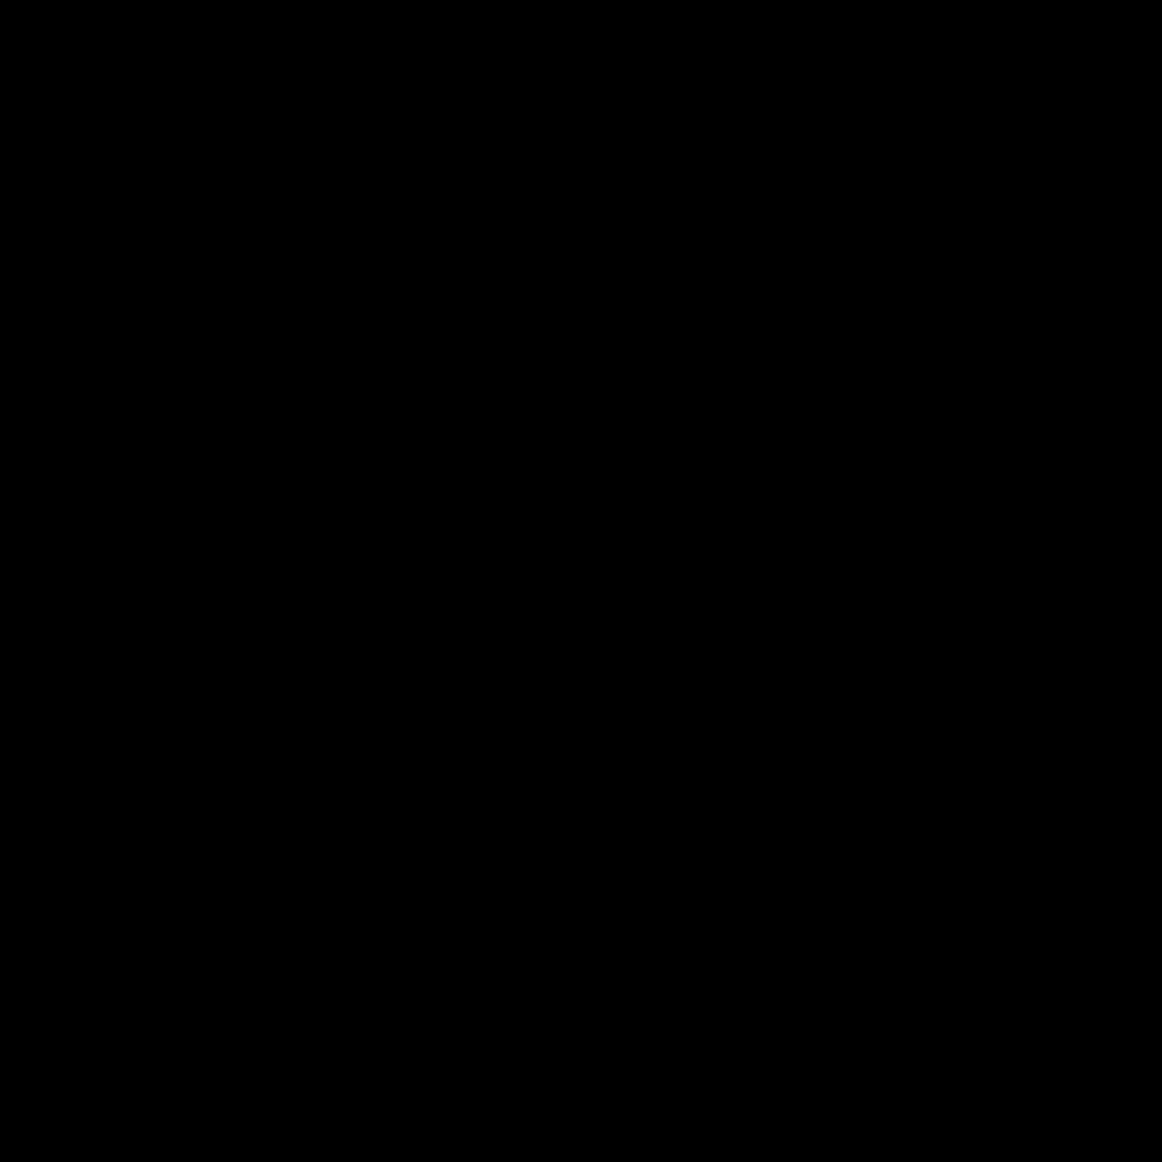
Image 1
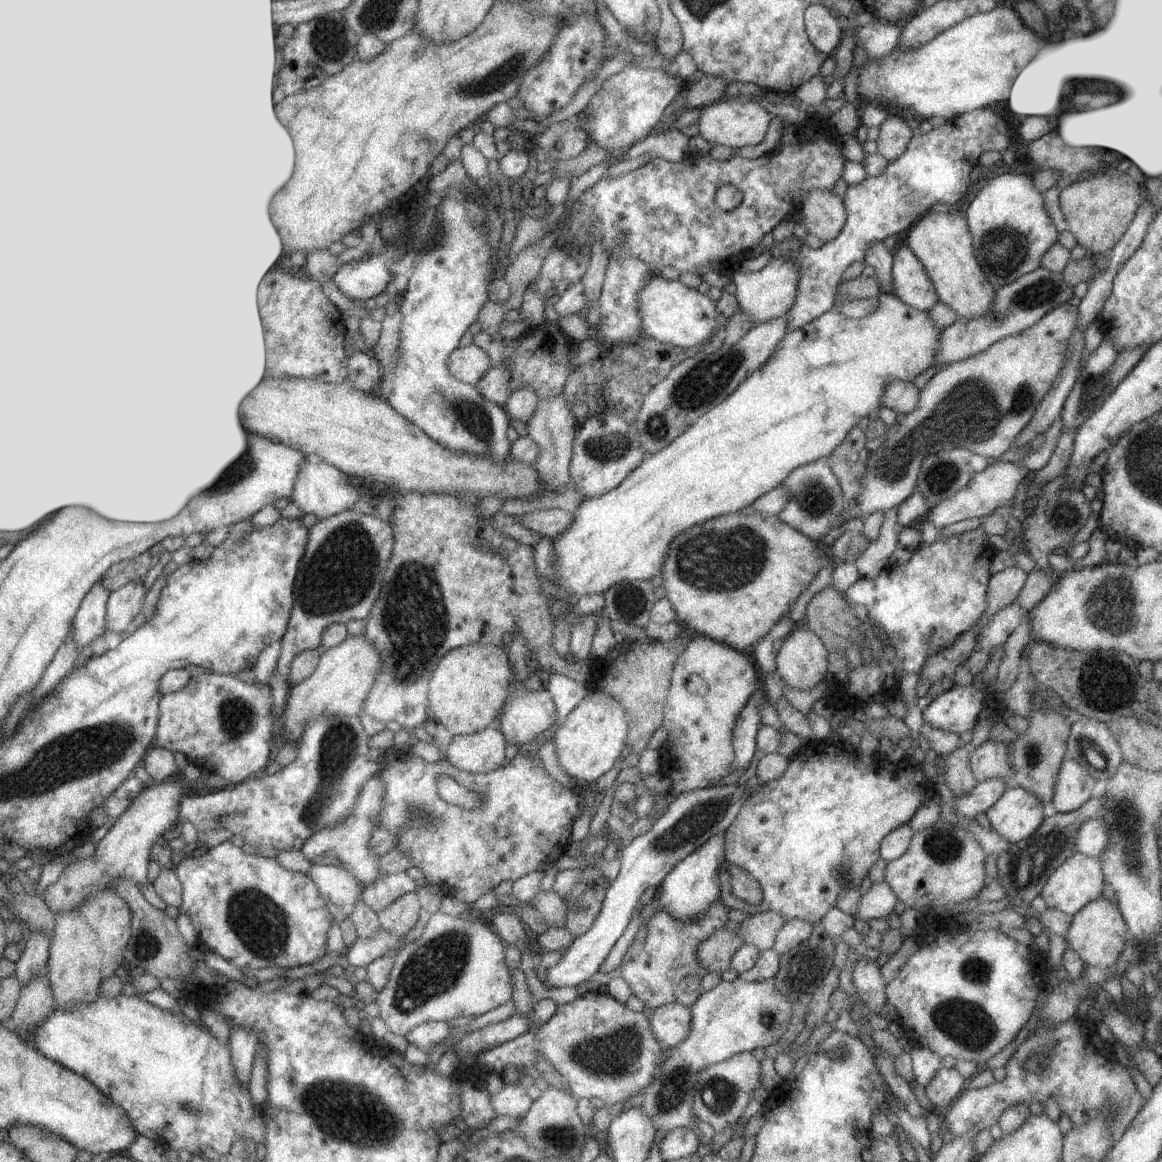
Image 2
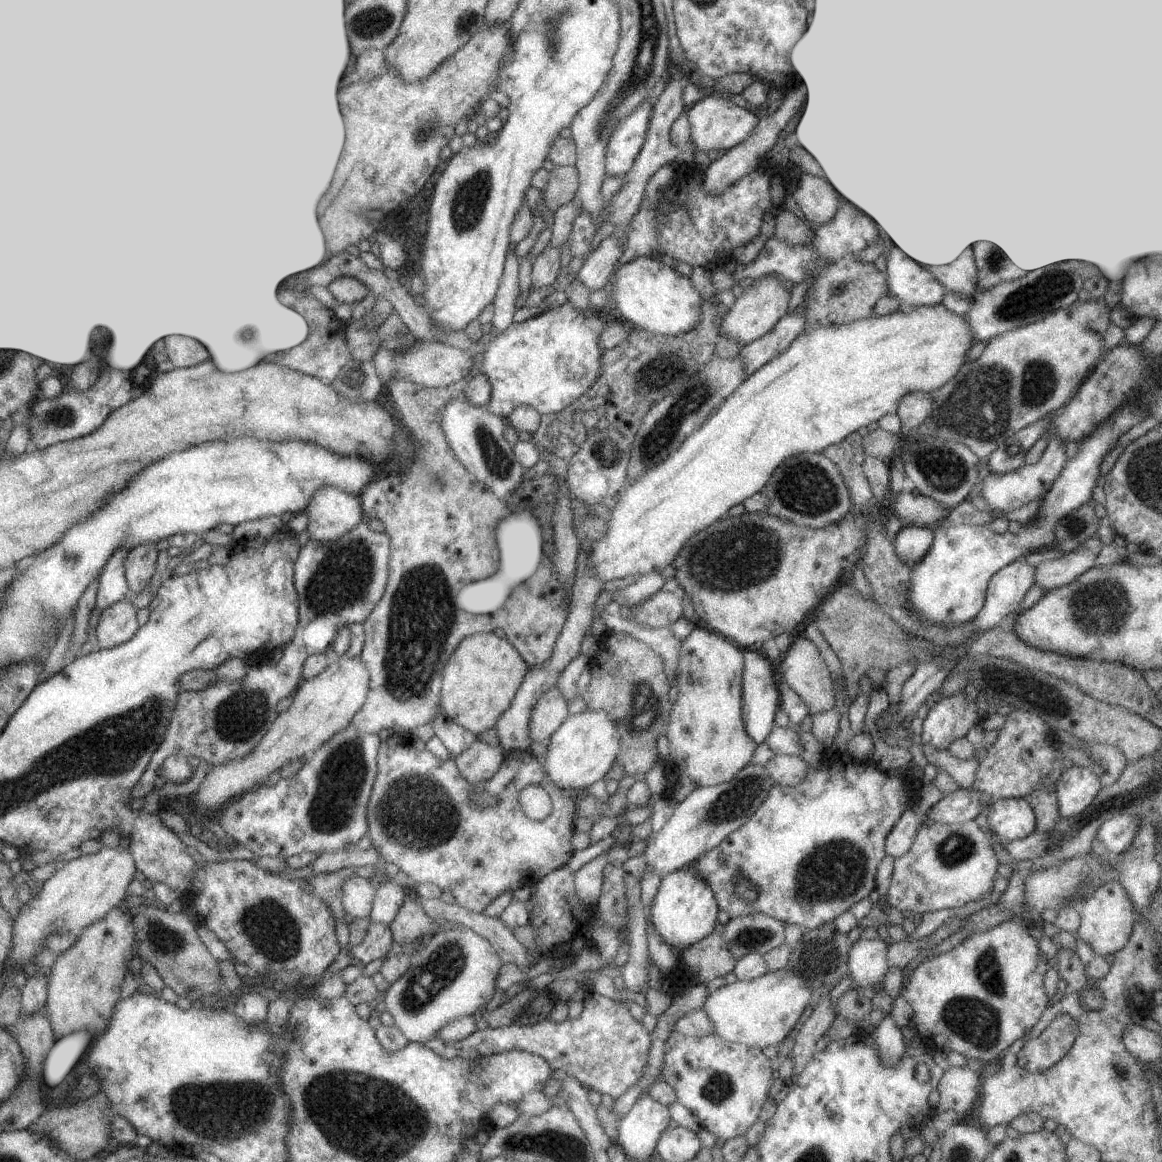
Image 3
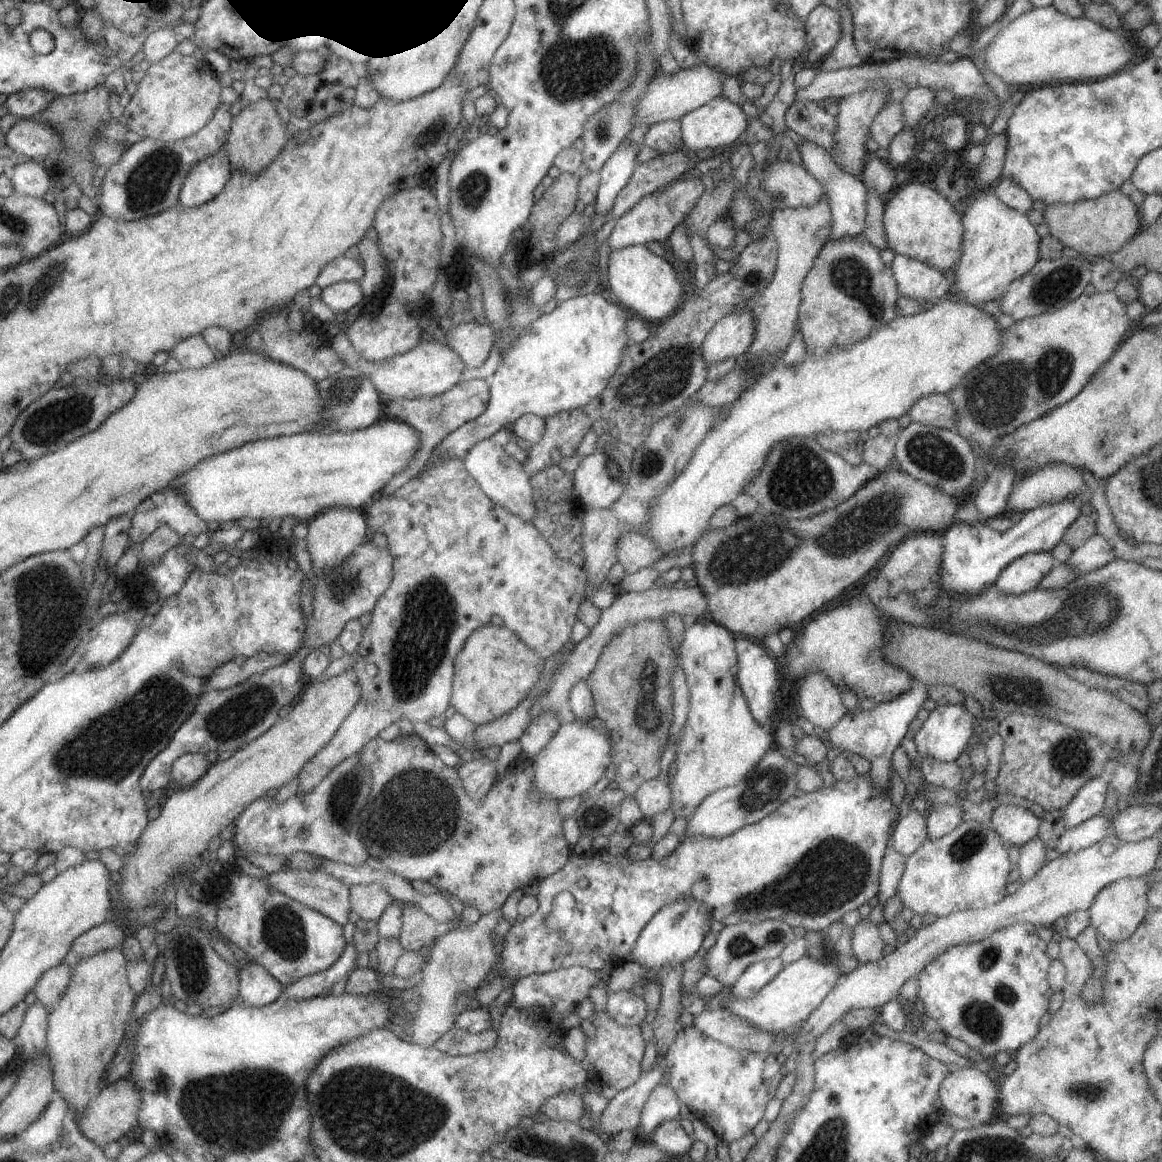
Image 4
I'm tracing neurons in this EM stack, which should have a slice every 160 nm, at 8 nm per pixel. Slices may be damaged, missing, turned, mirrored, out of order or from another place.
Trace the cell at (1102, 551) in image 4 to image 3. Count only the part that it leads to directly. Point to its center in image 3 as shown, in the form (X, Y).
(1052, 575)

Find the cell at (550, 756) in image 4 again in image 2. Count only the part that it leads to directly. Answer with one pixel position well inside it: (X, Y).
(587, 745)

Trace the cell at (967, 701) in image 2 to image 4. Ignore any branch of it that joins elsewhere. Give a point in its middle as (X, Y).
(948, 730)

